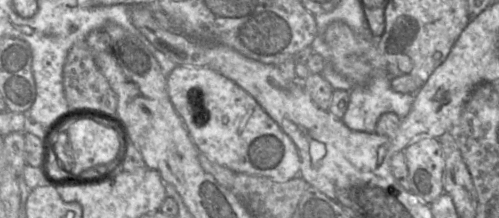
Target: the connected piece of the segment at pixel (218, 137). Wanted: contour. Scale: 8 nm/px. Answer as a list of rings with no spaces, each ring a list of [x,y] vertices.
[[[177,66],[167,76],[170,100],[195,147],[210,161],[235,173],[286,182],[299,174],[300,157],[291,138],[257,101],[210,67]]]

